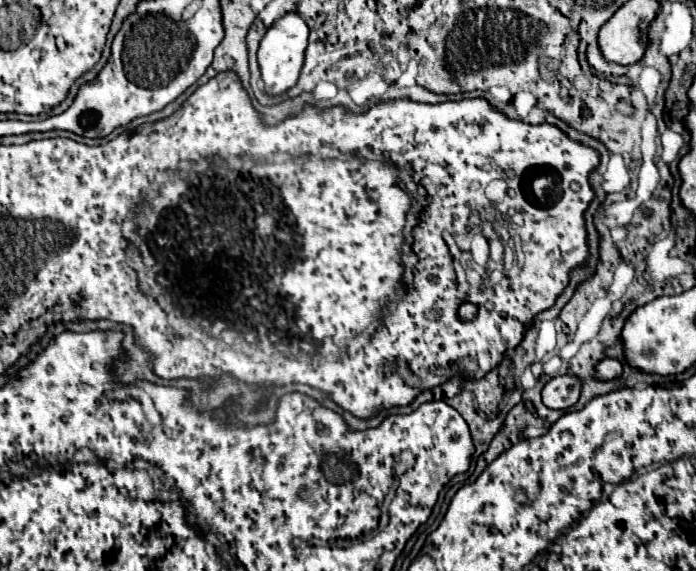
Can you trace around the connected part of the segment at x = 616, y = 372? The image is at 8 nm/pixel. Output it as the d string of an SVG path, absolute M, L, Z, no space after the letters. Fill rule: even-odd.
M604 358L598 366L596 366L596 378L598 380L612 380L618 378L622 374L622 364L618 360L612 358Z

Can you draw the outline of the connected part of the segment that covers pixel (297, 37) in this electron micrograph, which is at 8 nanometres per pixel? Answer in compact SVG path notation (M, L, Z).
M286 14L274 22L274 26L266 32L258 48L258 64L262 72L264 92L268 96L280 96L288 92L296 82L304 64L304 50L308 44L308 26L298 14Z

